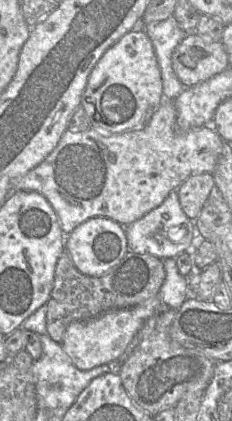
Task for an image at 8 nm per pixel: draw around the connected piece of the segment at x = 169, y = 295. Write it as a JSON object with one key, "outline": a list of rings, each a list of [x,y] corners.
{"outline":[[[175,258],[161,260],[165,270],[165,278],[158,296],[162,303],[177,310],[190,297],[188,279],[179,274]]]}

